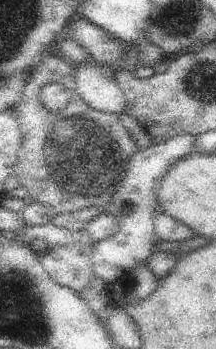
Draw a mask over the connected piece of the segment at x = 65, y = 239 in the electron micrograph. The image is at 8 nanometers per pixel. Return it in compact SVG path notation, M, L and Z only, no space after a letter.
M50 222L41 227L27 227L27 231L20 237L25 244L29 244L31 240L37 238L47 241L48 244L45 252L39 253L38 257L41 265L45 267L45 271L49 273L49 276L60 285L73 289L79 297L83 297L85 303L89 305L91 311L98 317L108 312L113 304L113 298L110 294L111 289L108 288L107 283L105 283L101 277L97 277L97 275L93 273L93 269L91 269L91 253L93 253L97 242L91 239L89 231L85 229L79 230L73 227L65 229L65 227L62 227L60 224L55 226Z

